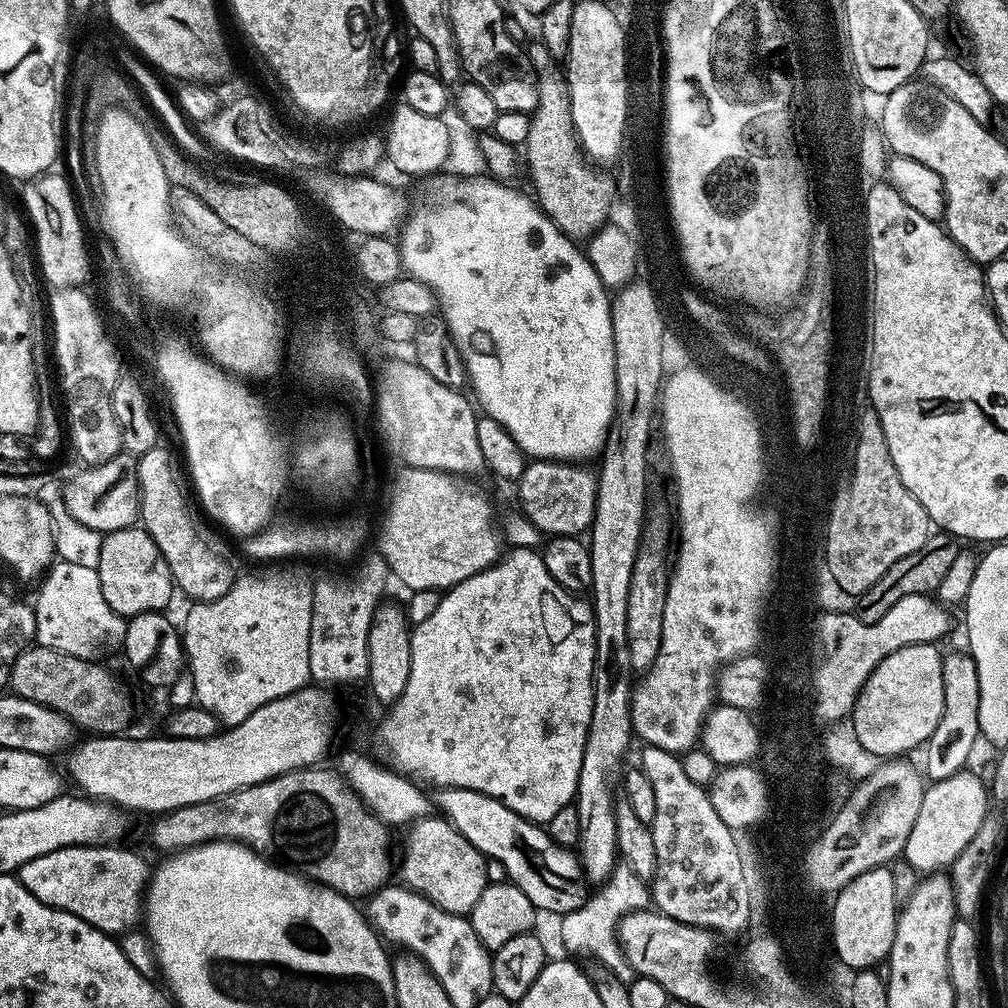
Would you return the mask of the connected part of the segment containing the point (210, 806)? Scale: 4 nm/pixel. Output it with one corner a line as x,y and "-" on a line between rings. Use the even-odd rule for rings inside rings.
324,767
297,768
295,772
287,772
276,776
273,780
267,780
213,800
165,812
152,828
152,844
156,848
161,848
164,854
171,854
183,852
184,849
193,848
199,844
208,844
211,840
235,840
248,845
265,857
275,858
281,865
299,872
301,876
317,884
325,884
328,888
342,893
343,896
371,897
372,893
385,887
394,876
392,836
388,833
391,832
389,825
382,823
364,805
360,795
346,783
339,771
332,769
331,772

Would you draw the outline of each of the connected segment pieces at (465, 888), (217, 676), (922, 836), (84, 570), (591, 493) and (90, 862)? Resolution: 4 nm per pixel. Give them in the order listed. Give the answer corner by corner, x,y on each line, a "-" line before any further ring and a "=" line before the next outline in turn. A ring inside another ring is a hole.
429,818
426,820
417,820
415,824
407,829
408,841
404,844
404,861
399,861
398,872
402,877
403,883
409,888
413,888
418,894
422,894
434,906
446,910
450,914
459,916
468,916
472,911
474,902
482,898
482,890
486,890
489,884
486,874
486,858
447,819
=
286,568
272,572
264,577
244,576
237,577
233,584
222,596
222,598
210,601
195,601
189,605
190,610
182,623
182,639
188,672
193,676
195,684
195,703
206,709
208,712
216,715
217,721
225,727
238,725
245,721
254,710
264,706
267,702
276,701
278,698
285,697
286,694
294,693
302,687
307,687
311,681
309,674
310,656
309,656
309,638
310,638
310,619
313,618
313,577
309,577
300,568
=
965,770
950,774
950,778
931,781
924,789
922,806
918,810
918,818
914,822
914,830
910,830
910,838
906,838
906,846
902,853
903,859
910,862
917,872
921,874
934,874
939,870
951,866
958,858
966,844
970,842
978,828
982,826
983,819
990,811
990,792
975,771
=
58,560
53,563
43,580
38,598
34,600
35,643
39,647
58,650
60,653
70,654
72,657
97,662
115,651
117,653
123,647
127,621
125,617
117,614
103,597
101,579
98,578
96,568
71,565
65,560
=
528,462
524,465
524,472
515,481
516,496
520,499
523,519
528,520
541,534
554,536
580,536
589,531
592,515
596,509
596,481
582,466
573,466
568,462
=
87,844
50,850
42,858
30,858
18,869
18,879
38,902
90,922
98,930
121,934
135,929
142,916
142,895
150,878
150,864
136,852
120,846

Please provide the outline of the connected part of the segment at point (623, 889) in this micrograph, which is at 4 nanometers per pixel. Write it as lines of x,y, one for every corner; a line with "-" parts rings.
617,863
603,884
599,885
585,900
582,907
573,912
565,912
559,917
560,940
568,952
581,952
584,956
593,956
608,971
613,972
619,980
625,982
633,979
634,973
624,958
616,930
620,919
631,912
647,909
650,904
649,885
630,866

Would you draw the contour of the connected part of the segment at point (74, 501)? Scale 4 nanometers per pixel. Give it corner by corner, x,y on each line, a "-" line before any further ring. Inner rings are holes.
117,458
108,461
106,467
88,466
83,470
85,472
77,480
70,481
64,488
70,514
101,534
133,527
140,520
140,482
130,474
130,464
128,468
124,458

